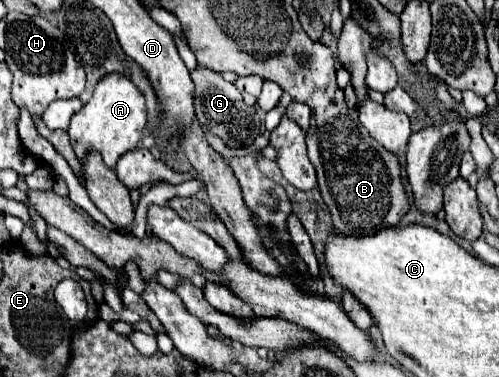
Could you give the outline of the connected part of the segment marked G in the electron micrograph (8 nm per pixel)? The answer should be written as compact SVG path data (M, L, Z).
M197 67L191 73L191 79L193 79L195 91L197 91L195 113L197 113L199 125L203 129L209 129L217 137L221 137L229 149L253 145L253 141L261 135L261 117L255 111L255 107L249 107L243 103L241 91L233 83L227 83L217 71L211 71L207 67Z

